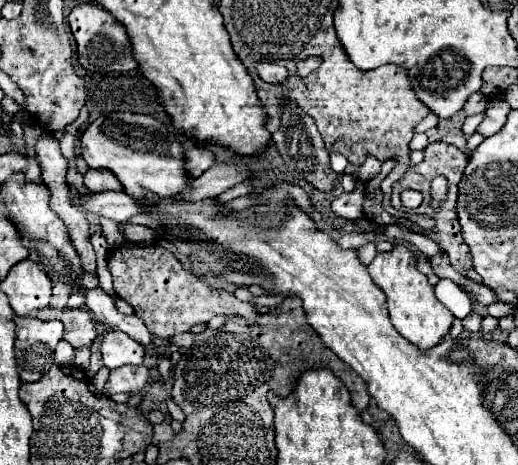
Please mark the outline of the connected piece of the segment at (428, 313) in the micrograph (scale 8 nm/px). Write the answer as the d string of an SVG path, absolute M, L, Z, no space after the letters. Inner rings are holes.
M394 246L390 252L376 254L372 264L368 266L368 274L372 276L374 284L386 294L386 304L390 312L390 320L394 328L414 346L420 350L428 350L436 344L442 342L442 338L450 332L454 316L444 308L436 296L434 288L428 284L426 276L418 272L416 268L416 256L404 248L404 246Z

